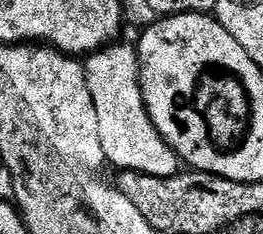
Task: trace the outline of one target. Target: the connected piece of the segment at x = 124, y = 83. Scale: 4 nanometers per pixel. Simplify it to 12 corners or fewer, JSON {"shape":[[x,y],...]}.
{"shape":[[136,32],[86,58],[106,162],[169,178],[181,160],[142,99]]}

